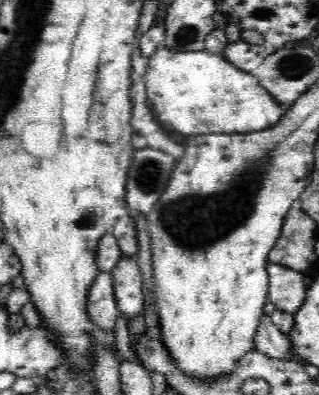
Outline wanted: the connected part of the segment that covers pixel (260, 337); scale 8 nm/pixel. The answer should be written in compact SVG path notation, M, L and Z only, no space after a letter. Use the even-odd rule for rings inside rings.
M265 314L260 320L258 330L256 330L255 349L268 358L276 360L293 360L292 341L278 329L272 321L272 318Z

